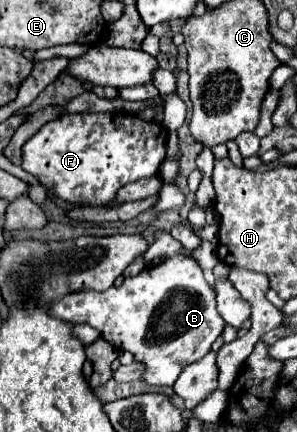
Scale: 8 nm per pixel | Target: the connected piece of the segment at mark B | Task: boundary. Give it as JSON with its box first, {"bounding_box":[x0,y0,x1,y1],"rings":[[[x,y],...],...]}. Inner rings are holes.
{"bounding_box":[51,255,227,385],"rings":[[[175,255],[157,267],[143,269],[137,277],[125,279],[121,287],[67,293],[51,305],[51,313],[63,321],[89,323],[117,351],[131,351],[135,361],[145,365],[143,381],[149,385],[173,385],[185,365],[211,351],[213,341],[227,325],[217,313],[215,297],[217,293],[205,281],[197,263],[191,257]]]}

